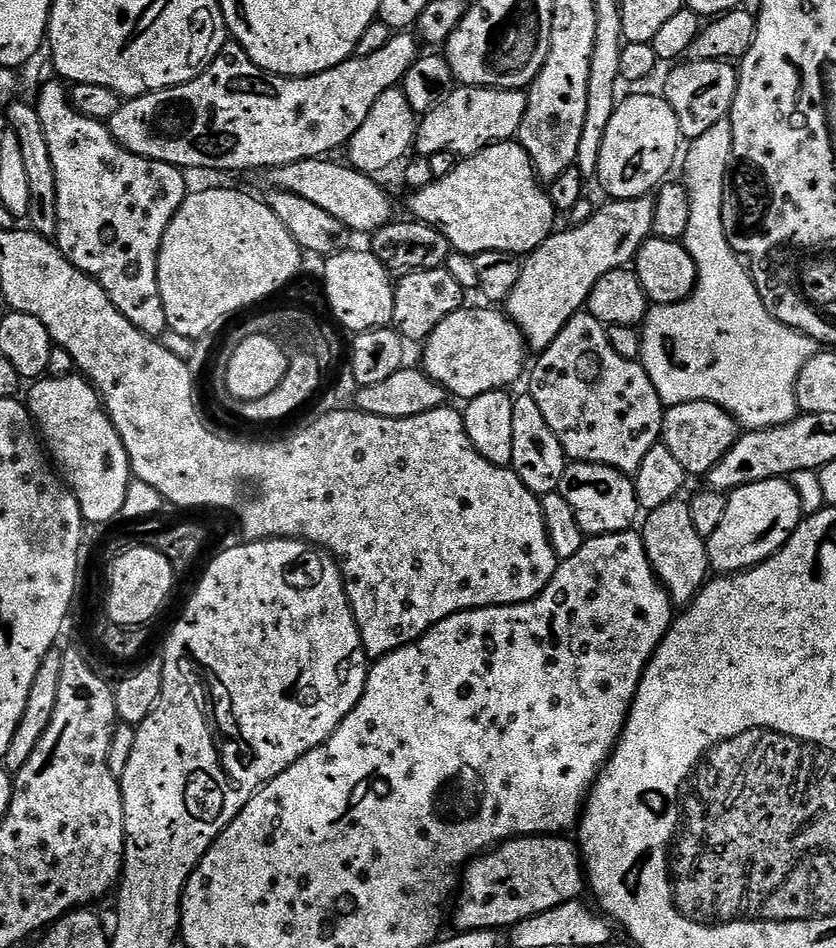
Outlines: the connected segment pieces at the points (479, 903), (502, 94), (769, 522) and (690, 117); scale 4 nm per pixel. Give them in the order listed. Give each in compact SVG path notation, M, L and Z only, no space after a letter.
M545 834L542 836L518 836L514 840L506 840L503 844L496 845L495 848L479 855L475 860L471 861L463 869L464 875L464 889L460 892L460 901L456 904L456 928L462 932L473 932L474 930L486 930L491 928L493 930L511 930L511 928L518 922L522 922L526 918L530 918L534 914L542 914L546 910L554 910L554 906L565 904L571 900L580 900L582 894L580 891L585 891L586 888L586 872L582 867L582 856L578 851L577 845L572 844L568 840L563 840L565 837L560 834Z
M457 86L434 110L419 117L414 148L421 156L449 152L457 158L475 156L489 144L503 144L519 133L526 112L527 91L514 88Z
M788 478L754 482L727 493L727 498L726 514L718 530L706 540L708 563L720 574L745 572L770 559L791 538L802 519L798 490Z
M685 59L669 68L672 69L664 80L662 95L670 110L674 110L674 118L678 118L680 134L685 141L702 138L702 134L706 134L710 126L728 119L738 86L738 68L735 63L727 60Z

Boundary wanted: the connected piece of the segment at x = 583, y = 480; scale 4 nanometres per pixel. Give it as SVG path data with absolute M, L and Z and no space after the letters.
M579 462L569 463L562 474L562 482L558 491L562 494L562 498L566 498L566 502L570 502L570 506L574 506L576 517L578 518L578 526L582 526L585 537L629 531L635 525L632 523L635 522L636 515L638 515L638 520L642 512L636 497L636 486L633 477L614 470L610 466L581 464Z

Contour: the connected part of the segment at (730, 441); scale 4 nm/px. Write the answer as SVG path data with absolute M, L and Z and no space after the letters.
M682 402L664 409L661 441L670 450L670 454L674 454L675 460L689 477L707 477L708 471L722 459L726 450L734 446L737 435L736 419L714 402Z

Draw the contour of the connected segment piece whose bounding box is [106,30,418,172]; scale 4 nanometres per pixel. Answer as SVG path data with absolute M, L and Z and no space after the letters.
M400 30L392 35L390 42L386 42L386 46L382 46L382 50L374 50L374 54L369 56L356 56L338 66L334 66L330 70L326 70L322 74L314 74L313 76L275 76L272 72L262 71L248 57L246 50L242 50L240 44L229 42L222 46L220 53L208 63L208 69L202 74L198 74L198 78L194 78L182 86L174 86L161 92L151 92L145 96L134 96L125 99L120 105L118 114L114 114L114 118L110 118L106 123L108 129L112 132L112 137L126 150L130 150L142 158L173 164L175 168L181 170L209 168L212 172L248 172L251 168L263 170L277 168L283 164L298 162L299 160L324 158L332 154L335 148L343 149L350 137L358 130L358 126L362 126L362 122L366 122L366 114L370 114L370 106L374 106L374 102L378 102L378 98L382 98L382 94L386 94L386 90L397 87L403 81L406 70L410 70L410 66L416 61L418 55L416 44L418 45L417 37L411 31Z

